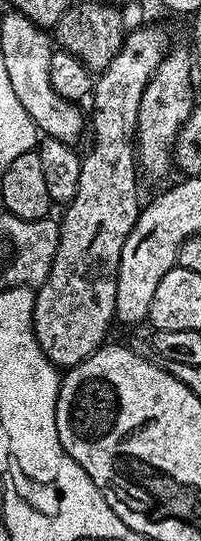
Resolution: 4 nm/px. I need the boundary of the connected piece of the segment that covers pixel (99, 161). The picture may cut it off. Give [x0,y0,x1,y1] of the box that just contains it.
[32,24,166,370]

